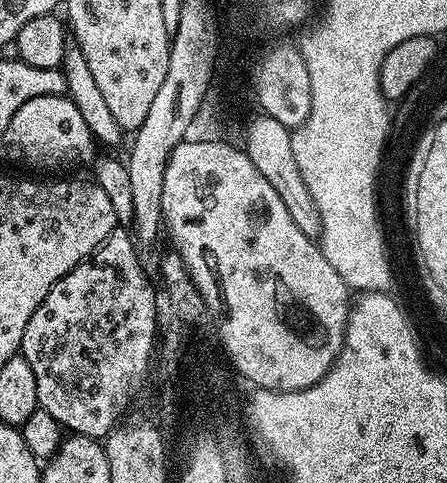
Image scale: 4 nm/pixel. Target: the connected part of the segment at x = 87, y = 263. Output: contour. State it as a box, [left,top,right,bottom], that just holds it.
[20,228,158,440]

